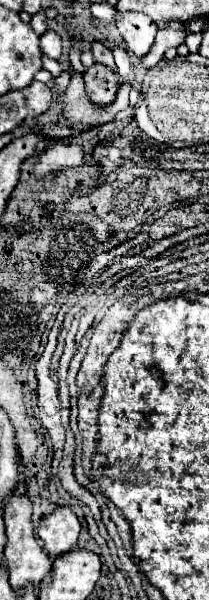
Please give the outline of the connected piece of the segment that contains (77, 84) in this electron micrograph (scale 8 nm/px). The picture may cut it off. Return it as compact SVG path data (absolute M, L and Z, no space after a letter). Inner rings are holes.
M70 66L70 74L72 74L72 82L64 94L64 114L62 116L74 120L80 128L86 128L86 126L92 128L92 126L112 122L116 118L116 112L126 108L130 84L120 84L114 104L110 104L106 108L96 108L84 92L84 80L82 80L80 72L76 72Z

